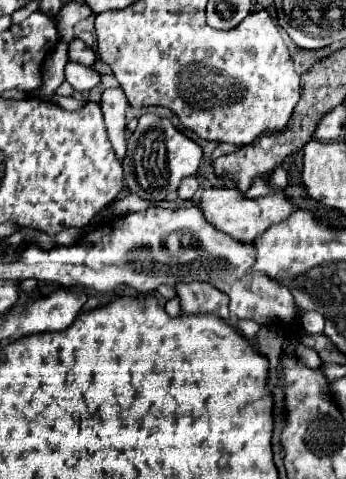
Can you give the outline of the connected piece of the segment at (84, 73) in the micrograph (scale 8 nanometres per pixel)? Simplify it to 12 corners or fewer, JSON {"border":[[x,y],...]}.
{"border":[[71,61],[65,79],[75,91],[91,91],[101,85],[93,67]]}

